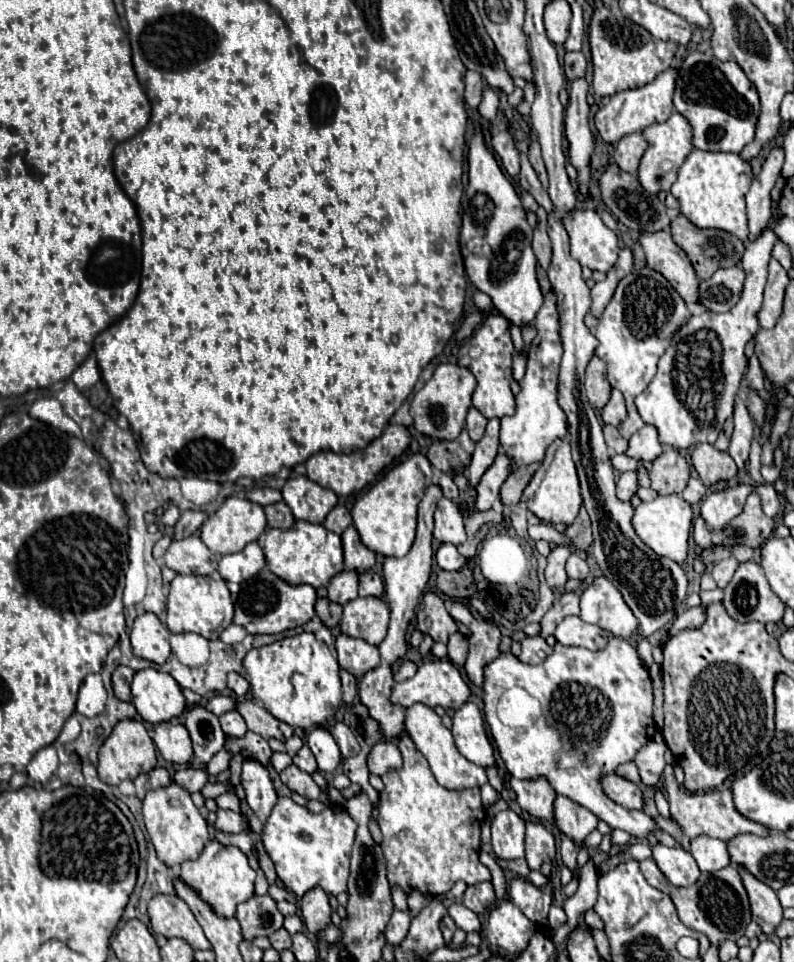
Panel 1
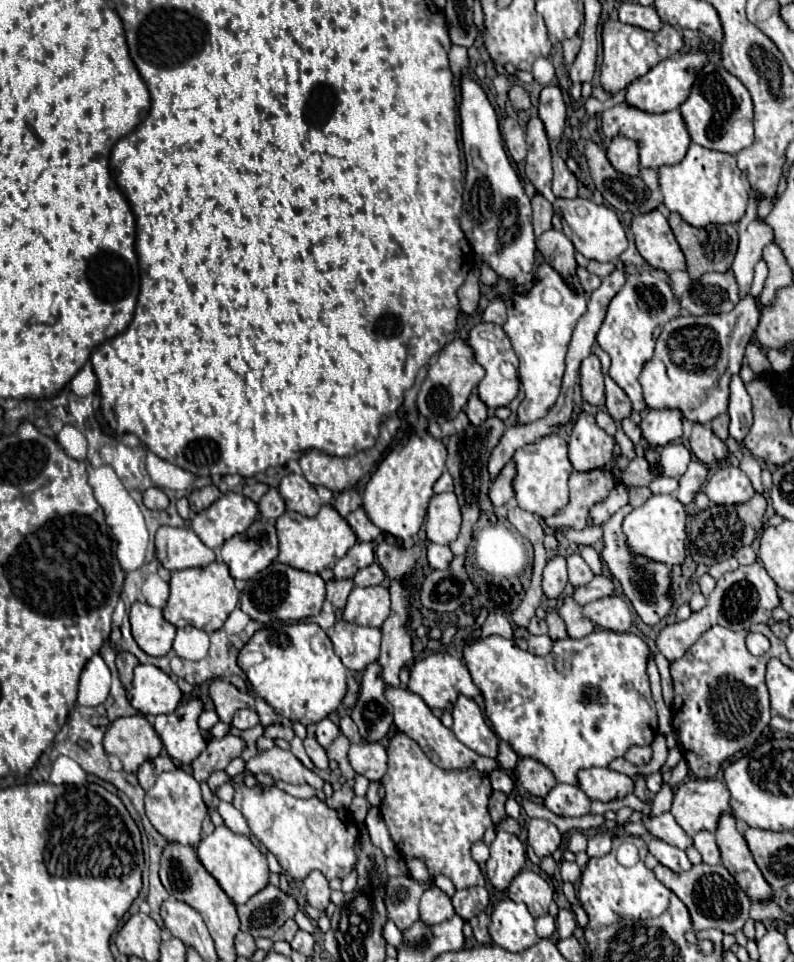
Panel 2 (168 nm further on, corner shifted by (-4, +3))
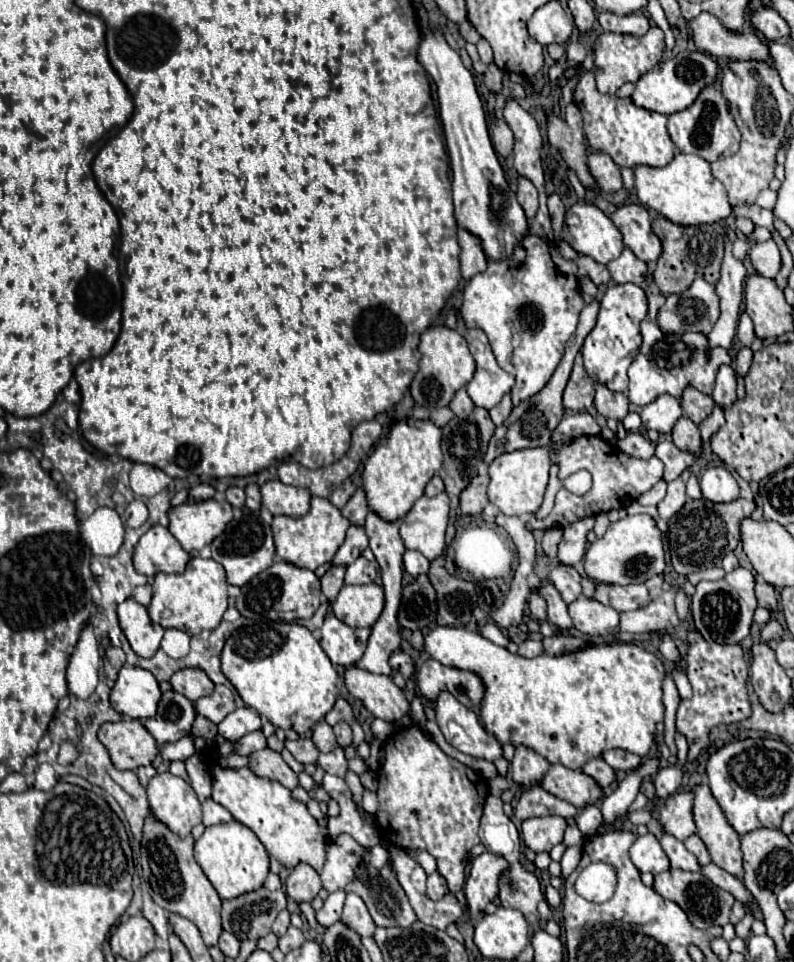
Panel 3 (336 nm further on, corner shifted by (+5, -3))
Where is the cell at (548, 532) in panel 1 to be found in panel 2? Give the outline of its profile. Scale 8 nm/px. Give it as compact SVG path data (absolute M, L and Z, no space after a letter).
M591 470L587 474L573 472L569 478L569 490L571 490L569 504L559 514L545 518L545 524L555 534L563 534L567 528L583 530L591 506L603 500L611 488L613 488L611 474L601 474L601 470Z

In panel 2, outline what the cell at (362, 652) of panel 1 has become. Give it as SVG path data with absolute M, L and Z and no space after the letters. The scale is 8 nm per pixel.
M339 620L335 624L335 634L331 642L335 646L335 654L339 654L341 662L349 670L363 672L367 664L373 664L379 658L381 630L363 628L359 624L349 624L345 620Z

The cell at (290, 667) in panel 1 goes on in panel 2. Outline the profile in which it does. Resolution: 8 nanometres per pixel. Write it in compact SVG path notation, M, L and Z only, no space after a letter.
M277 622L259 632L239 652L239 668L247 674L255 694L279 716L305 726L317 724L335 712L347 692L347 668L333 650L331 640L317 624Z

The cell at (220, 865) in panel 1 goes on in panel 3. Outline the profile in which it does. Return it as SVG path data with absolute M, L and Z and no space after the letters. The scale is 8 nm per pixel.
M236 820L208 826L204 834L196 840L194 858L222 900L230 900L240 894L258 890L270 872L270 856L264 844L248 826Z

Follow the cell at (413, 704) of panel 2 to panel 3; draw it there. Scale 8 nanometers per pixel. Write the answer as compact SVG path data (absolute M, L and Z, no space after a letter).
M348 666L344 670L344 684L350 696L358 698L376 718L392 722L410 714L408 700L390 676L372 674L368 670Z

